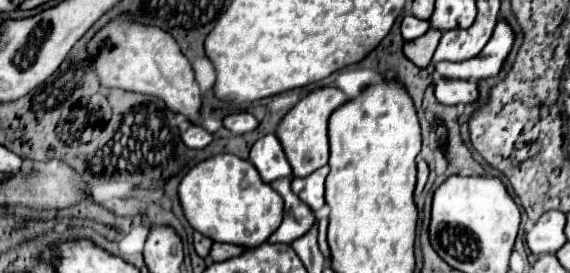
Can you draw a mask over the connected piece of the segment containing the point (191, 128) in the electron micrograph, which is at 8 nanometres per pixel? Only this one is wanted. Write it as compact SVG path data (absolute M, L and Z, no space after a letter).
M192 123L186 127L184 133L180 127L180 135L182 135L182 141L186 143L186 147L190 147L190 149L204 149L212 141L212 135L204 127L198 127Z

